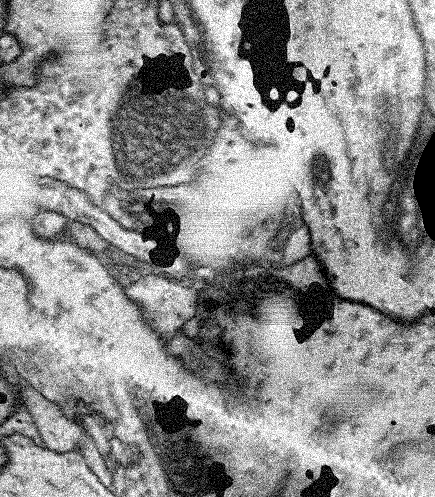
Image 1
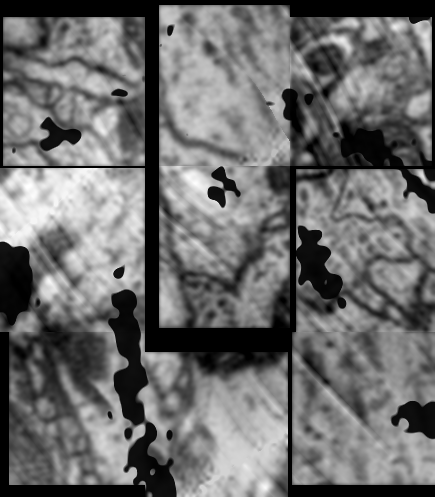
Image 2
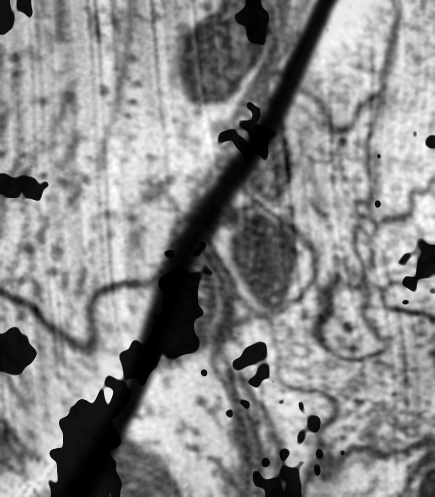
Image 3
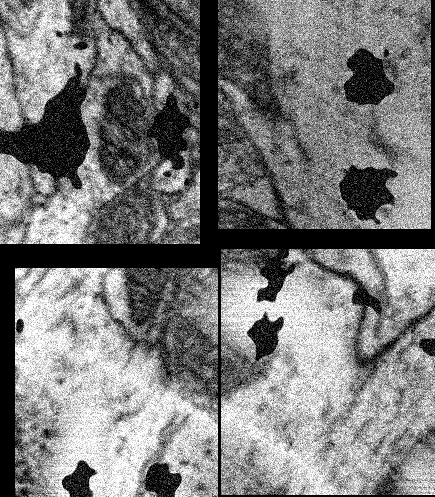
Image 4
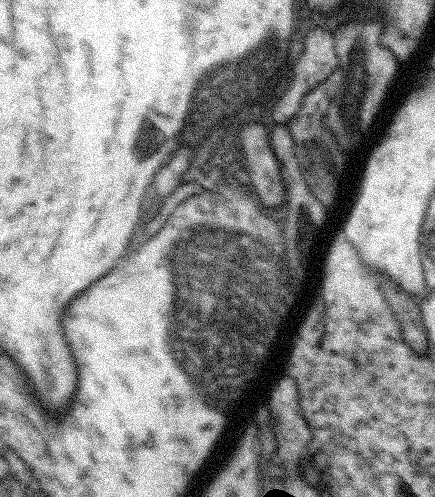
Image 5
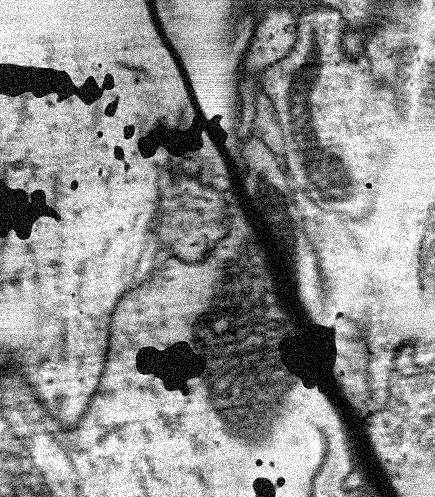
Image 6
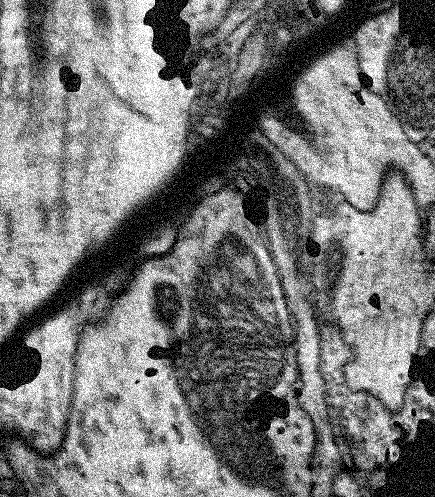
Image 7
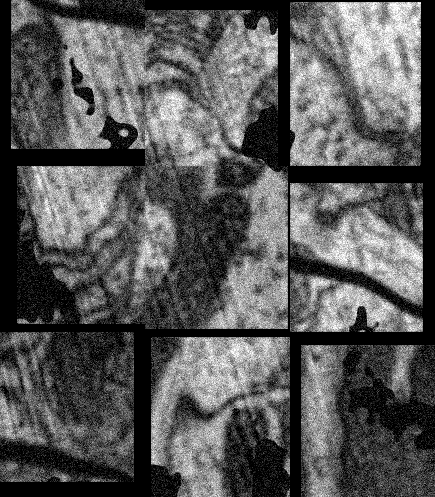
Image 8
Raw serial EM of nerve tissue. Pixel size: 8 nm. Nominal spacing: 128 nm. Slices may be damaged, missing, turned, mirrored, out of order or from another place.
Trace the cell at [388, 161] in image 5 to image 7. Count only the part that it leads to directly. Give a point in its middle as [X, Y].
[373, 269]

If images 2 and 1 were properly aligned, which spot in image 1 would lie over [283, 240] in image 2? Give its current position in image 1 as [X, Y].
[118, 54]

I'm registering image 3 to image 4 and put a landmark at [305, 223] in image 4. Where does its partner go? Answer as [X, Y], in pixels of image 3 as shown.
[148, 255]

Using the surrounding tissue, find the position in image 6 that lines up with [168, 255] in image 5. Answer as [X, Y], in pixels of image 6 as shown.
[190, 251]

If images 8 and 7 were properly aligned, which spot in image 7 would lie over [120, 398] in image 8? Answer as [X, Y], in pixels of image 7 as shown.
[180, 94]

